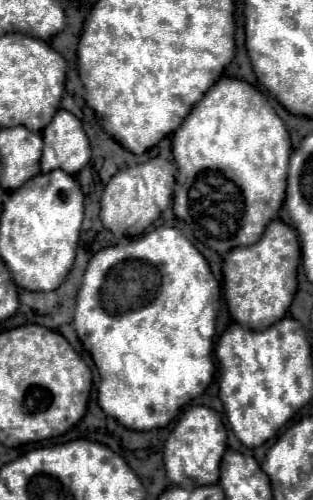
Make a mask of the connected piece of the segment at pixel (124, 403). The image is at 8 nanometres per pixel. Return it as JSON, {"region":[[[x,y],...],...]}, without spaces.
{"region":[[[157,227],[127,245],[113,245],[95,253],[77,293],[73,325],[85,349],[89,341],[89,353],[101,377],[101,409],[133,431],[167,427],[182,407],[199,397],[213,379],[215,309],[219,307],[221,289],[207,259],[175,227]]]}

